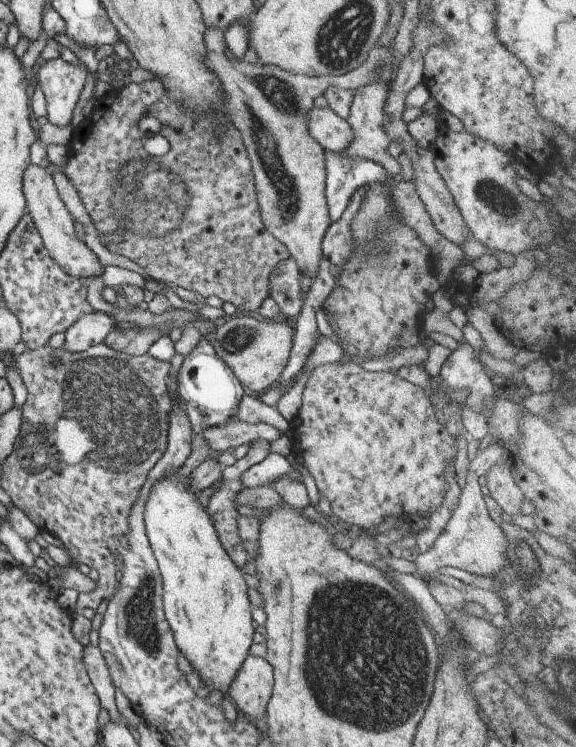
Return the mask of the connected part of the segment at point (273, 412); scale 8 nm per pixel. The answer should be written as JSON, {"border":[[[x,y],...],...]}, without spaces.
{"border":[[[248,392],[242,396],[235,418],[246,423],[265,423],[274,426],[280,430],[280,434],[284,434],[290,424],[275,407],[261,403],[258,396],[253,396]]]}

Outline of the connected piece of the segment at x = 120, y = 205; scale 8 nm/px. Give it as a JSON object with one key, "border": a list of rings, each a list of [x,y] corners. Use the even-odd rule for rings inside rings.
{"border":[[[157,79],[143,81],[138,84],[131,81],[121,88],[112,90],[97,98],[90,111],[90,115],[73,130],[71,140],[67,144],[66,160],[63,172],[65,172],[66,178],[77,191],[85,212],[94,224],[96,232],[103,234],[103,238],[107,238],[105,247],[111,251],[111,254],[119,254],[119,258],[129,258],[131,262],[141,266],[146,274],[166,288],[175,290],[178,286],[181,286],[187,290],[197,292],[204,299],[207,296],[217,296],[219,300],[229,302],[229,304],[232,304],[243,314],[256,314],[262,299],[268,296],[268,276],[270,270],[277,262],[287,258],[289,254],[285,246],[272,234],[269,234],[263,226],[259,212],[259,203],[256,201],[254,176],[249,157],[242,143],[242,136],[229,122],[229,118],[223,112],[215,112],[211,115],[206,111],[203,117],[191,117],[180,103],[176,103],[165,92],[163,85]],[[146,114],[151,114],[159,121],[160,128],[156,134],[139,131],[137,122]]]}

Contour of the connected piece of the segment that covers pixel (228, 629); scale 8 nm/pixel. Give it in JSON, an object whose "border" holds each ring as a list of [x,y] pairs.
{"border":[[[177,474],[168,475],[165,479],[160,479],[157,481],[149,491],[148,497],[146,498],[146,503],[144,504],[144,527],[146,532],[146,537],[148,543],[150,544],[152,553],[154,554],[156,563],[158,564],[158,569],[160,572],[160,577],[162,578],[162,607],[164,612],[164,617],[166,618],[167,624],[172,632],[173,640],[175,641],[175,646],[178,652],[183,654],[183,658],[189,662],[191,668],[197,672],[201,682],[202,688],[211,690],[219,690],[220,693],[227,694],[229,685],[232,683],[234,676],[243,664],[245,657],[247,656],[247,650],[251,642],[251,635],[253,634],[253,626],[251,626],[251,605],[248,599],[247,586],[243,581],[243,575],[239,572],[234,560],[227,556],[227,553],[223,550],[220,542],[217,540],[217,535],[215,534],[215,529],[213,528],[211,519],[206,513],[206,508],[203,509],[198,503],[198,492],[192,493],[188,490],[188,486],[191,485],[188,478],[184,479],[183,482],[177,480]]]}

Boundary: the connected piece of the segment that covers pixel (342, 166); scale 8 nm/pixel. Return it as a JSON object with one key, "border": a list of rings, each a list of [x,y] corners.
{"border":[[[324,152],[324,197],[328,219],[336,223],[352,194],[361,186],[371,183],[395,186],[402,180],[399,172],[389,176],[379,163],[357,157],[343,157],[340,152]]]}

